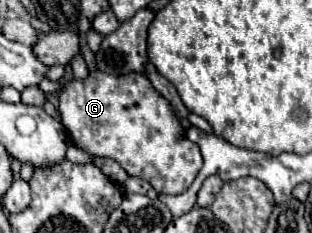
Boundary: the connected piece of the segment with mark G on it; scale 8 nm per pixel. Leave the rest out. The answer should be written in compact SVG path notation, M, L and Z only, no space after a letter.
M93 71L83 81L67 83L59 93L61 123L69 131L73 143L89 155L111 157L135 177L143 177L157 193L179 195L203 167L199 147L183 137L171 105L163 99L149 79L139 73L121 77Z

